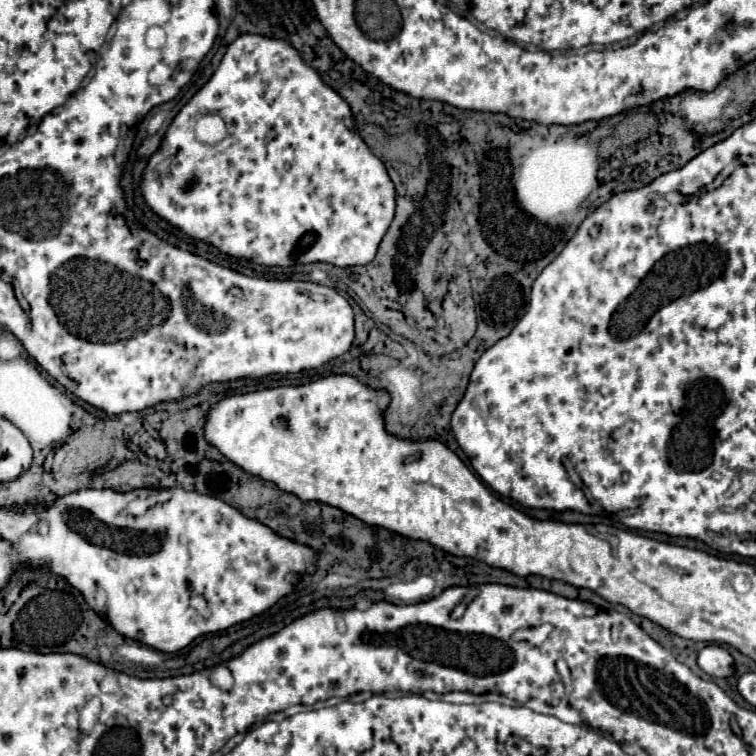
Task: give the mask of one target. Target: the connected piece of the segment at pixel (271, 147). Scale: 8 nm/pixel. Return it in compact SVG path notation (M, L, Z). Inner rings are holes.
M255 33L239 35L227 47L227 53L221 59L221 65L217 67L213 77L177 113L171 127L167 129L165 141L161 143L159 151L149 159L147 169L143 173L143 183L141 183L143 197L149 203L149 207L159 217L167 219L171 225L183 229L187 235L191 235L195 239L203 239L203 241L211 243L217 249L221 249L223 253L229 253L229 255L239 257L239 259L249 259L249 261L269 265L269 267L273 267L273 265L291 267L291 265L297 265L297 263L315 263L315 261L331 263L331 265L337 265L337 267L365 265L375 257L377 245L381 243L381 239L383 239L383 235L385 235L385 231L387 231L387 227L393 219L395 189L393 189L393 183L391 183L391 179L385 171L385 165L371 153L371 149L359 137L357 129L351 127L351 121L353 121L353 115L351 115L351 109L347 107L347 101L323 83L321 75L301 59L299 51L291 43L287 43L283 39L271 39L271 37L255 35ZM209 113L219 115L227 123L227 129L229 129L229 135L223 141L219 141L217 145L205 145L205 143L199 143L195 139L197 119L201 119L203 115L209 115Z

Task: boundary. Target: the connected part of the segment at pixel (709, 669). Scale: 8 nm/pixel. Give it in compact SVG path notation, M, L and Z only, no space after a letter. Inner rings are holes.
M707 645L697 655L698 666L713 677L728 678L733 675L733 657L721 645Z

